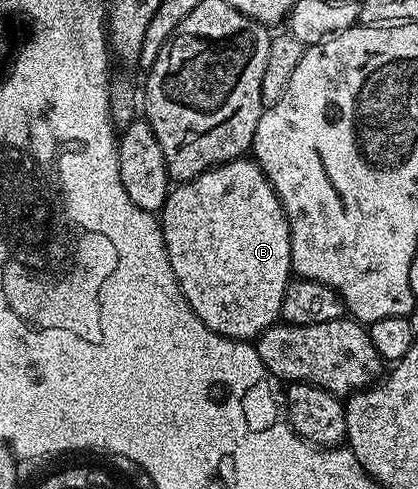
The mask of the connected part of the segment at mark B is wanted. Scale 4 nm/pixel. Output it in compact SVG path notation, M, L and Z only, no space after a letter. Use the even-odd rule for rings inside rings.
M247 156L235 158L231 162L206 170L201 176L197 176L193 180L178 183L167 195L167 203L163 205L161 211L161 225L169 264L173 268L173 276L177 276L177 284L181 288L185 300L193 308L193 312L197 312L199 319L209 328L213 328L213 332L226 338L255 340L263 331L280 321L279 313L285 296L285 288L293 277L291 273L291 233L277 192L269 184L269 180L263 175L262 168L254 160Z

